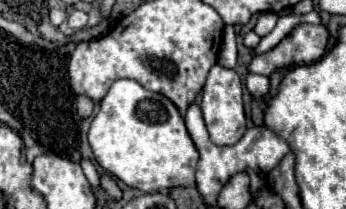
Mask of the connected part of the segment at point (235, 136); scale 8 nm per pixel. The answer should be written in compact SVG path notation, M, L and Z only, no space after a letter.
M220 64L212 66L212 70L208 72L208 80L206 80L206 92L202 90L200 108L204 114L204 122L206 122L210 140L216 146L232 146L246 132L246 116L244 116L244 104L242 104L242 82L234 70L224 68Z

